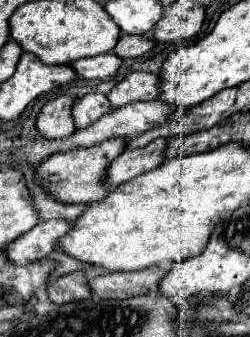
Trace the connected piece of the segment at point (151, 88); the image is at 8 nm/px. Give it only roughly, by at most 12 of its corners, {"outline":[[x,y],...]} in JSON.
{"outline":[[130,73],[106,95],[114,109],[158,97],[158,75]]}

